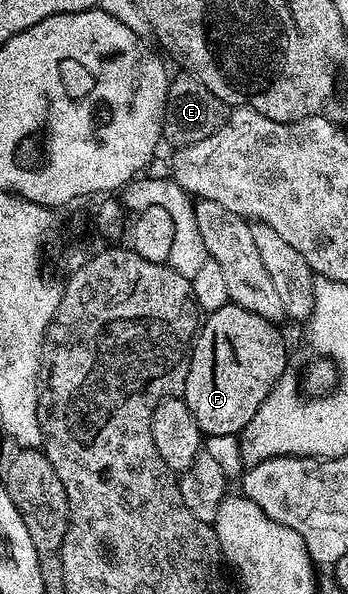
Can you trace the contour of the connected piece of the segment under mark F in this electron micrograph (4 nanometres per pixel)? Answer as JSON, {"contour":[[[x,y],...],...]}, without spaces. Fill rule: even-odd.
{"contour":[[[227,304],[201,323],[192,343],[184,395],[196,424],[206,436],[241,435],[268,392],[281,382],[286,370],[286,342],[279,327],[259,314]]]}

